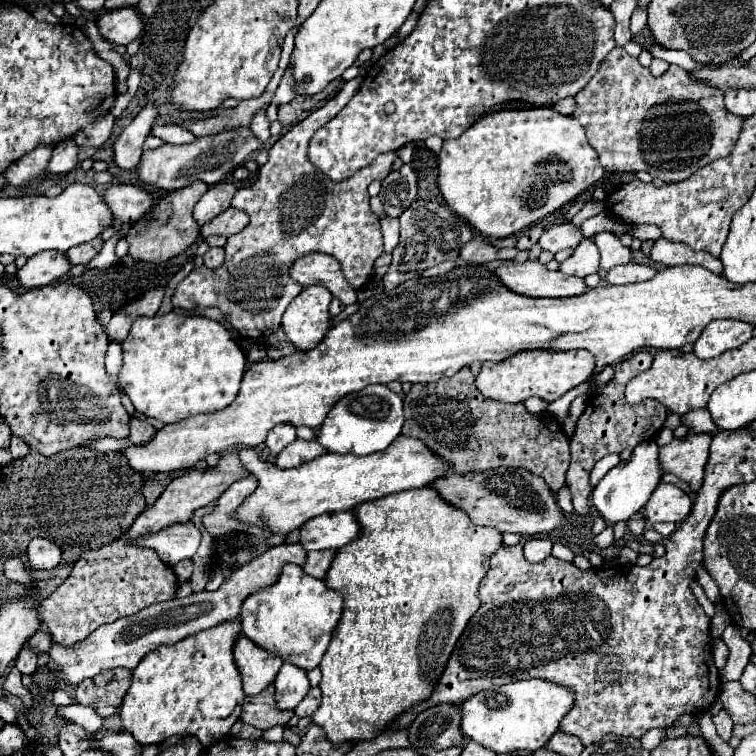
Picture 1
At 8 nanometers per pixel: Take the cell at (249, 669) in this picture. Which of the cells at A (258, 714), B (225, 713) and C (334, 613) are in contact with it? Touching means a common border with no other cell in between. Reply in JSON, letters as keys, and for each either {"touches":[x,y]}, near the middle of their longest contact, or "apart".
{"A":{"touches":[260,691]},"B":{"touches":[237,666]},"C":{"touches":[261,647]}}

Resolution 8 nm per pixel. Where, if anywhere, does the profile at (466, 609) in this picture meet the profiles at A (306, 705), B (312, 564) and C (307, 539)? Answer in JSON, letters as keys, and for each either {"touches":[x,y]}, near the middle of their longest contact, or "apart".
{"A":{"touches":[320,702]},"B":{"touches":[329,565]},"C":{"touches":[357,536]}}

